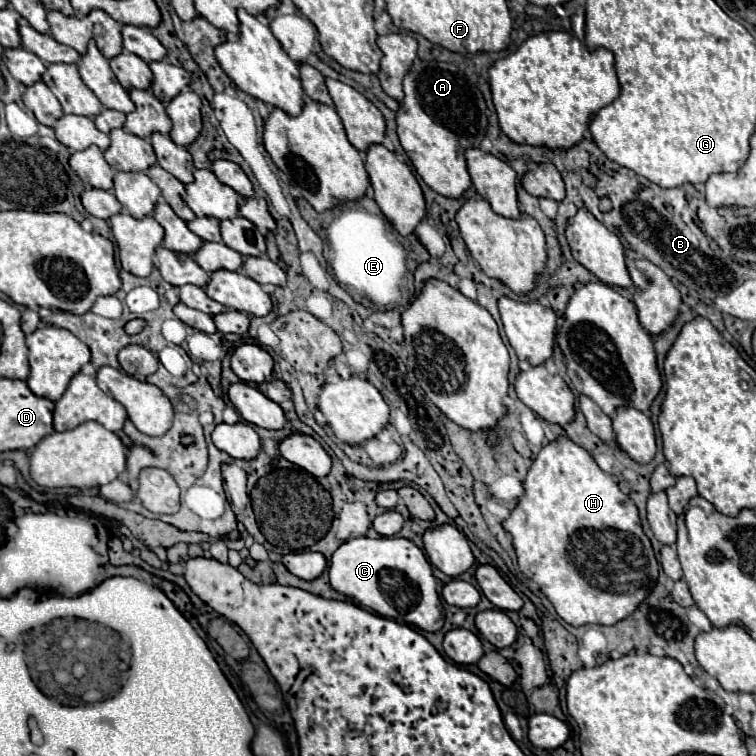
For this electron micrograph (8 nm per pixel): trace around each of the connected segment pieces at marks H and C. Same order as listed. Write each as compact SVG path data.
M559 436L541 448L523 480L523 488L525 494L503 520L503 528L513 536L519 570L539 584L539 590L555 606L559 618L575 628L583 624L611 626L627 618L653 590L659 574L659 562L641 528L633 500L619 490L619 484L611 474L595 464L587 450L567 436Z
M361 536L361 538L349 540L335 550L335 554L331 558L329 578L331 578L333 590L355 600L357 604L361 604L365 608L371 608L379 616L393 618L395 622L401 622L401 624L403 622L413 624L425 632L437 632L443 626L443 606L441 606L439 592L437 592L435 576L431 572L431 564L427 562L425 554L411 540L405 540L399 536L391 536L391 538L365 538L365 536Z

